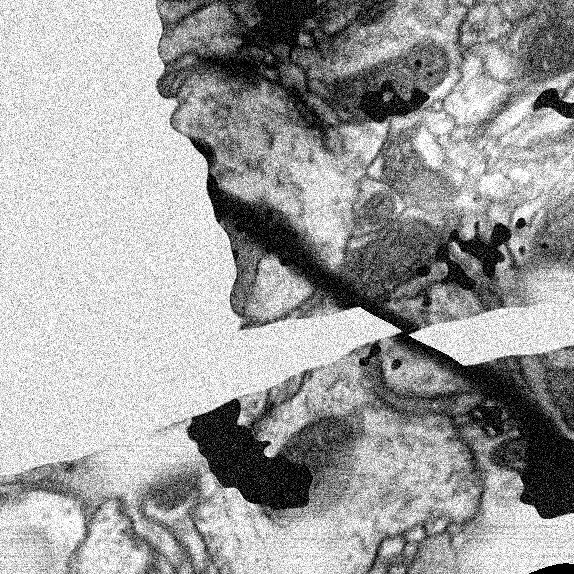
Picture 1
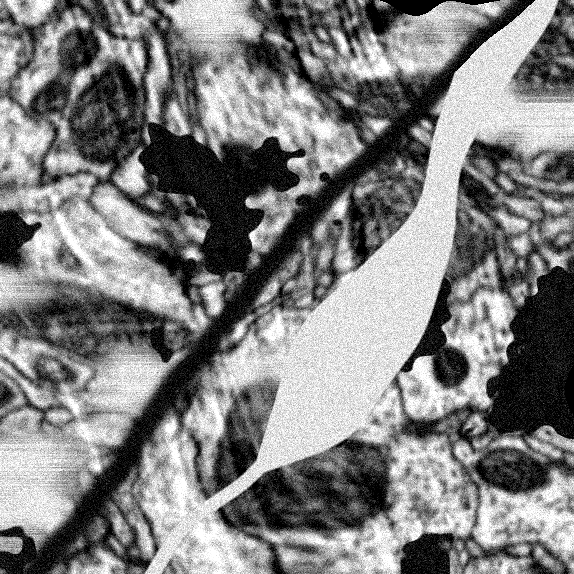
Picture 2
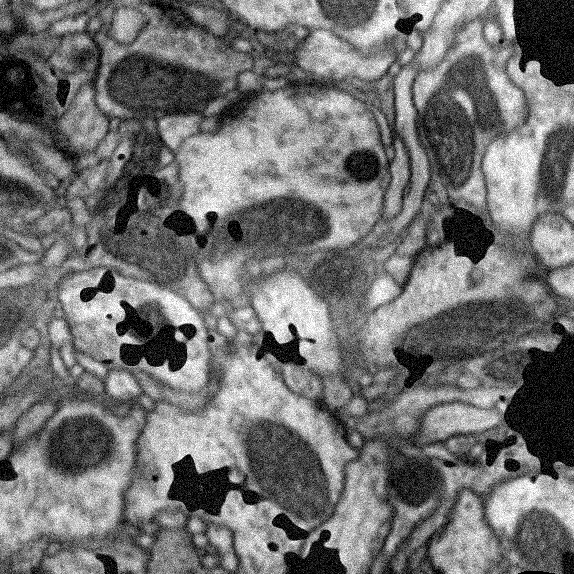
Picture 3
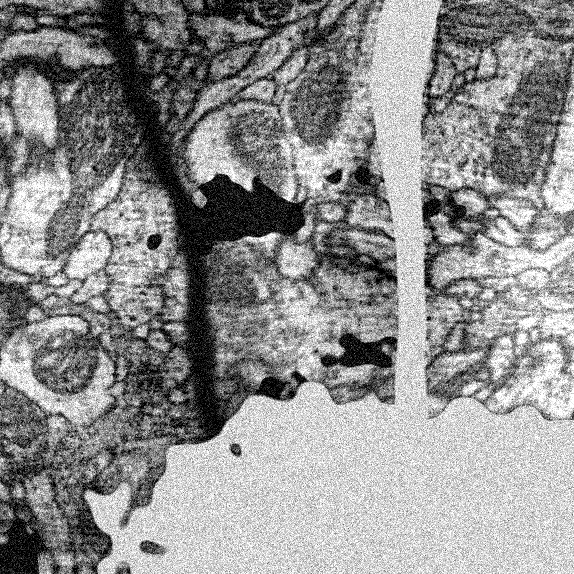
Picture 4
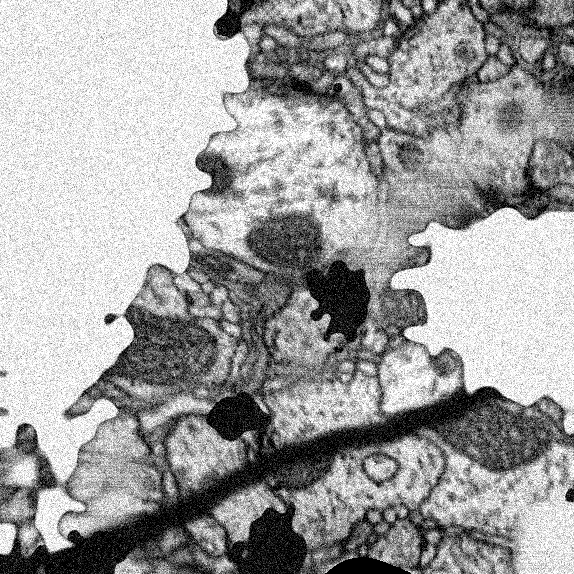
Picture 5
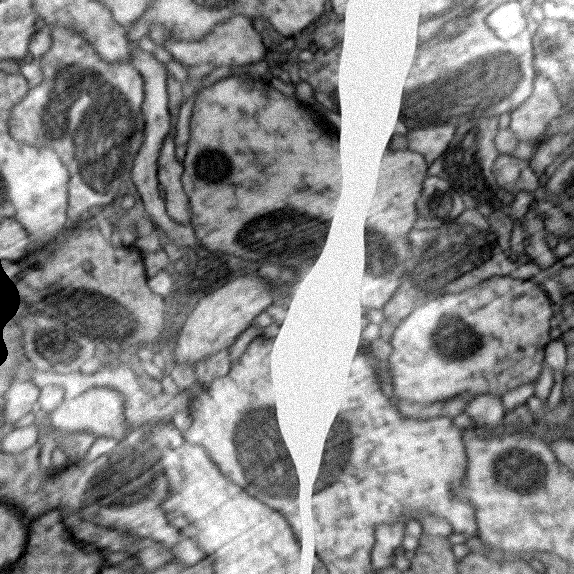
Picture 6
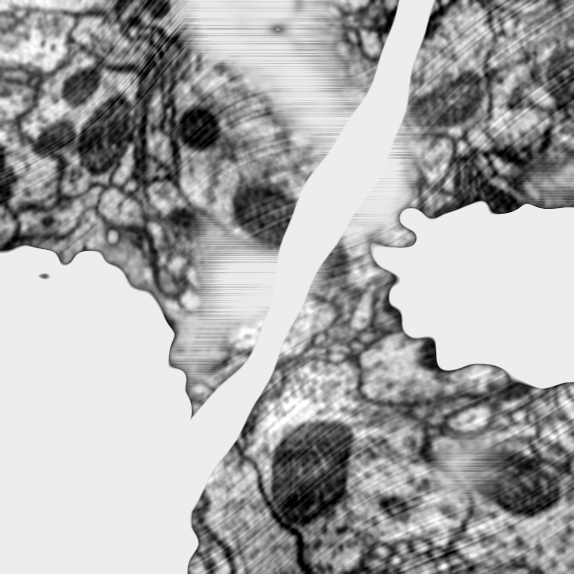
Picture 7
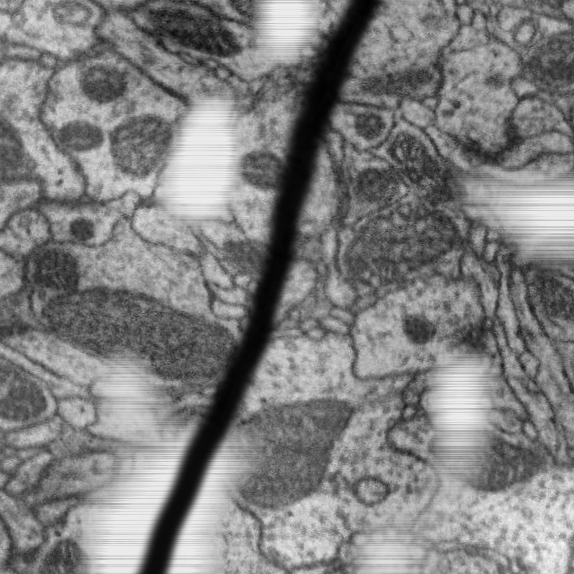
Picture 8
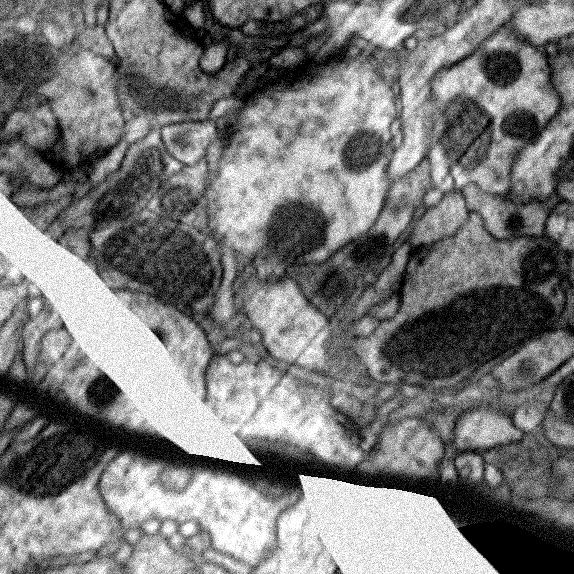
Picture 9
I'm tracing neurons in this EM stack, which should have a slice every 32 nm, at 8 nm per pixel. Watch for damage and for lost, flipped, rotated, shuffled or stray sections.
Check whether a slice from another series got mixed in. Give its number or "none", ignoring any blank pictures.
4

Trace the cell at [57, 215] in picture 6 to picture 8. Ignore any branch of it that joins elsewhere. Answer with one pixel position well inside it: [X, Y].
[3, 132]

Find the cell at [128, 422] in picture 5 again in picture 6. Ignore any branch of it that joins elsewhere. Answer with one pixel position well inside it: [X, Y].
[105, 411]

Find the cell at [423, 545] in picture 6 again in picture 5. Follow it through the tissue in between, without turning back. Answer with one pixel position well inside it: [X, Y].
[403, 547]

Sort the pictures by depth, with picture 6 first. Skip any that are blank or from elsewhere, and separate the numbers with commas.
6, 3, 1, 2, 7, 9, 8, 5

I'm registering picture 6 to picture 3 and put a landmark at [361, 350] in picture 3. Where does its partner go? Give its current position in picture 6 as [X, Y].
[164, 333]

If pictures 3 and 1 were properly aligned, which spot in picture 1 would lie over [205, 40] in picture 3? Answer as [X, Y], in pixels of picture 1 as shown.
[344, 38]

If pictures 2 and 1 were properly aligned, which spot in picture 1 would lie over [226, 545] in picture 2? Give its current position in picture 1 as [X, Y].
[267, 538]

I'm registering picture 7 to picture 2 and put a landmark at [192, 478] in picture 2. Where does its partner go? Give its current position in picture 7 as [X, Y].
[257, 495]

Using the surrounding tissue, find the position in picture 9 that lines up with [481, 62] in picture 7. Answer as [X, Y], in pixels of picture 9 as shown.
[120, 54]

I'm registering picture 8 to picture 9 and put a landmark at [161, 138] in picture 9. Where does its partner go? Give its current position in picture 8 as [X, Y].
[393, 123]

